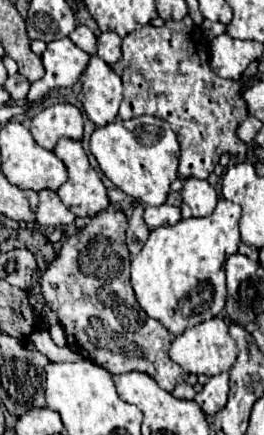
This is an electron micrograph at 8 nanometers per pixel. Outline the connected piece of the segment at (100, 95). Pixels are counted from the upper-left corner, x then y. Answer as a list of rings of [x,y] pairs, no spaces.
[[[92,57],[82,75],[82,105],[88,119],[96,125],[108,125],[116,119],[122,101],[122,81],[100,57]]]

